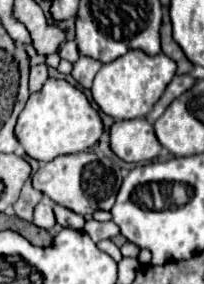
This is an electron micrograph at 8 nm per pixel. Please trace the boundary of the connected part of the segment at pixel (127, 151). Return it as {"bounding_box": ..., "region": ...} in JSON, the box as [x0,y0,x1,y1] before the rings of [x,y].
{"bounding_box":[110,119,162,163],"region":[[[146,119],[116,121],[110,133],[112,151],[128,163],[140,163],[156,159],[162,151],[160,141],[154,135],[154,127]]]}

